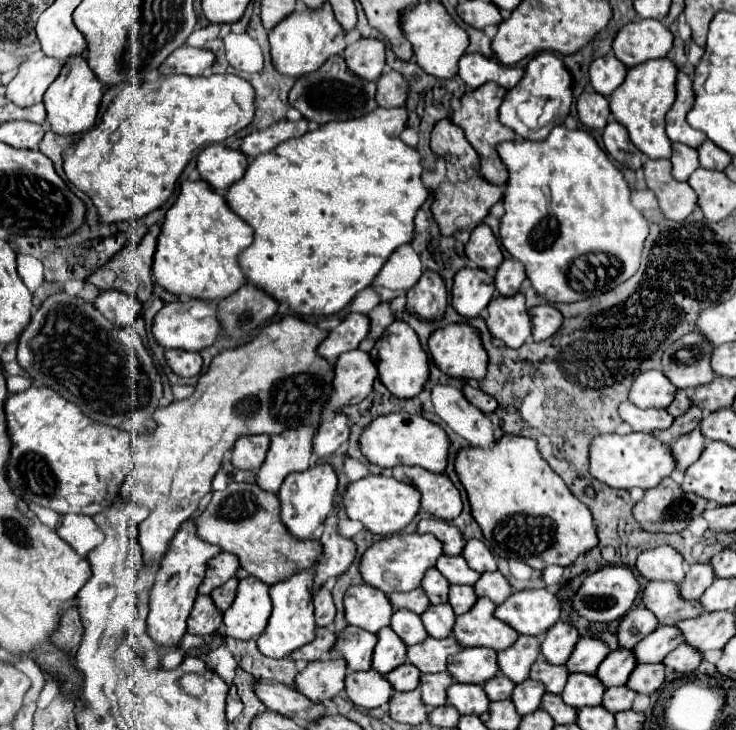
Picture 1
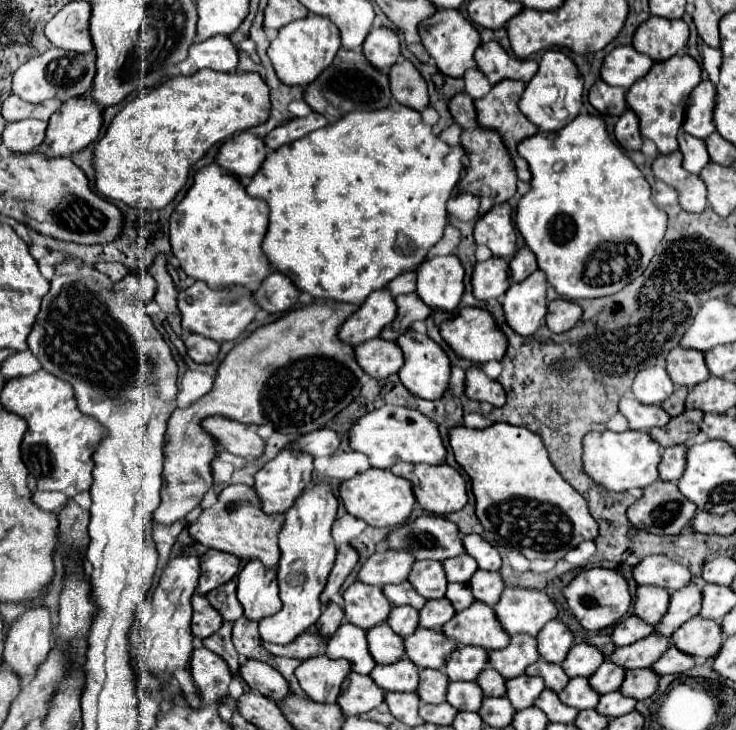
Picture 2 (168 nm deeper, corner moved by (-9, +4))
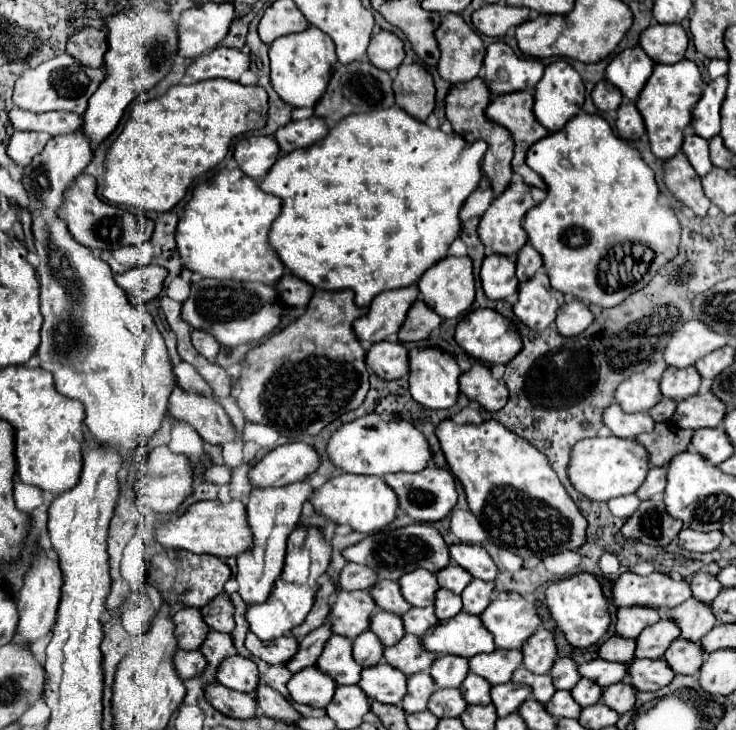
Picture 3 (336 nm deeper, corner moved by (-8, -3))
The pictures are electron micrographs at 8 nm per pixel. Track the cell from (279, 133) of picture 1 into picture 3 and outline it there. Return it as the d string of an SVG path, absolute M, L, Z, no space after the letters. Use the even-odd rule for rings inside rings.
M310 116L308 120L298 120L298 122L288 122L282 126L274 136L280 146L282 154L288 154L296 148L306 148L312 146L314 142L322 140L328 134L328 126L324 120Z

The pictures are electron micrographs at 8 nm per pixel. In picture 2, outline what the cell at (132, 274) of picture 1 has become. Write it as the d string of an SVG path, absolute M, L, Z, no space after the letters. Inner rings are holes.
M157 257L157 261L153 263L153 267L149 269L149 273L153 275L153 279L157 281L157 293L155 293L155 301L161 305L161 309L167 313L167 321L171 323L173 331L181 337L183 329L181 329L181 319L179 319L179 309L177 309L177 289L165 269L165 259Z

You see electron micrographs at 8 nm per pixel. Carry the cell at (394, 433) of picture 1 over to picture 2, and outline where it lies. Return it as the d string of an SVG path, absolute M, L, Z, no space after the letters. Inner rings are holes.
M383 405L379 409L365 413L359 421L355 421L353 427L349 429L349 445L353 451L367 455L371 467L379 469L389 469L399 461L439 465L445 461L447 453L439 429L431 419L427 419L415 409L397 407L397 405Z

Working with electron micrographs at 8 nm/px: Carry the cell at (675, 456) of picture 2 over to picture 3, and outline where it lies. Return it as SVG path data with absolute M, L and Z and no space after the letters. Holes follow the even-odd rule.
M666 466L650 468L644 484L636 490L636 496L638 496L640 500L660 498L660 496L664 494L664 488L666 488L666 474L668 474L668 468L666 468Z

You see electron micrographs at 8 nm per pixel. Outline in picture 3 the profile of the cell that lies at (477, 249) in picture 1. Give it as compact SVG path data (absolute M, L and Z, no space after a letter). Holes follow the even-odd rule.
M520 182L520 184L510 184L510 188L500 194L492 204L490 208L484 212L484 216L480 218L480 224L478 224L478 236L482 240L482 244L486 248L492 248L492 252L496 254L504 254L504 256L514 256L526 242L526 232L522 230L522 218L524 214L536 204L530 196L530 186Z

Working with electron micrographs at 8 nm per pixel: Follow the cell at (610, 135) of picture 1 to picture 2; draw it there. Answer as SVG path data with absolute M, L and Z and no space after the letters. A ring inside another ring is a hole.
M627 109L617 125L615 125L615 137L625 149L641 149L641 133L639 133L639 117L633 109Z

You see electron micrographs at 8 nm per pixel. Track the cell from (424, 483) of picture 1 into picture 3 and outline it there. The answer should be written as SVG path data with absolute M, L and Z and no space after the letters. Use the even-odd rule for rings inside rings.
M434 464L424 468L422 472L416 472L416 474L394 472L394 474L388 474L384 480L396 492L400 508L408 516L412 516L414 520L420 520L420 522L438 522L438 520L446 518L452 512L452 508L456 506L456 500L458 500L454 476L448 470L438 468Z

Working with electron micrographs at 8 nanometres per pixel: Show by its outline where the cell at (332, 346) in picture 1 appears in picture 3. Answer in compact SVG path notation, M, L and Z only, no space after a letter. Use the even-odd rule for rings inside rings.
M408 286L392 292L382 292L372 300L366 316L358 318L352 326L360 342L382 342L392 338L404 322L410 304L418 298L418 288Z

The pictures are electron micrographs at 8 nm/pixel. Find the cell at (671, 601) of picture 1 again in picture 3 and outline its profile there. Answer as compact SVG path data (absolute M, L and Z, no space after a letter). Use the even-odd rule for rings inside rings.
M628 606L618 610L618 622L616 632L626 638L638 638L638 634L660 620L660 612L656 608L646 606Z

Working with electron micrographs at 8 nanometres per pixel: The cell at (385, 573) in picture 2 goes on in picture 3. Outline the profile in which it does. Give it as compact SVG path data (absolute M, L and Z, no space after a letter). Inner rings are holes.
M346 564L340 574L340 586L344 590L368 590L378 580L378 572L364 564Z

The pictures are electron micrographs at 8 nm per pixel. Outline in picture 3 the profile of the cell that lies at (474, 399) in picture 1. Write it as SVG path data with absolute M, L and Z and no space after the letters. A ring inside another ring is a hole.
M476 362L468 372L460 376L460 392L470 402L478 402L488 412L498 412L508 400L504 382L494 380L490 368L480 362Z

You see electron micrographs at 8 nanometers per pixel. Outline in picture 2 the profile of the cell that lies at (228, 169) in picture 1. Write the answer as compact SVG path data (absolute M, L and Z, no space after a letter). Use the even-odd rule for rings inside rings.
M245 131L221 145L217 163L235 177L251 179L259 171L265 157L267 157L267 149L263 139Z

